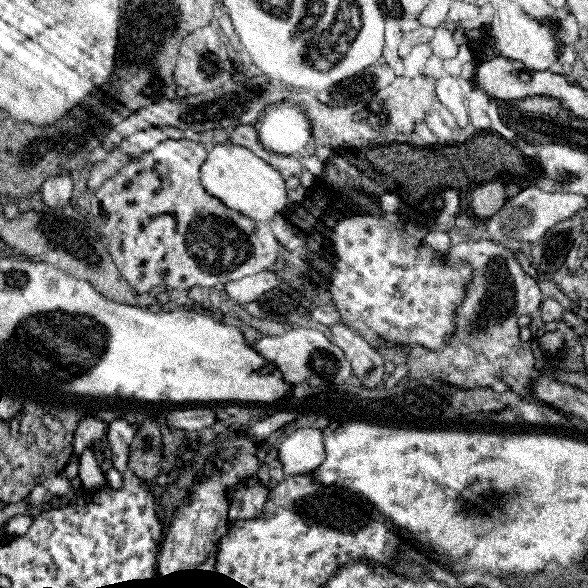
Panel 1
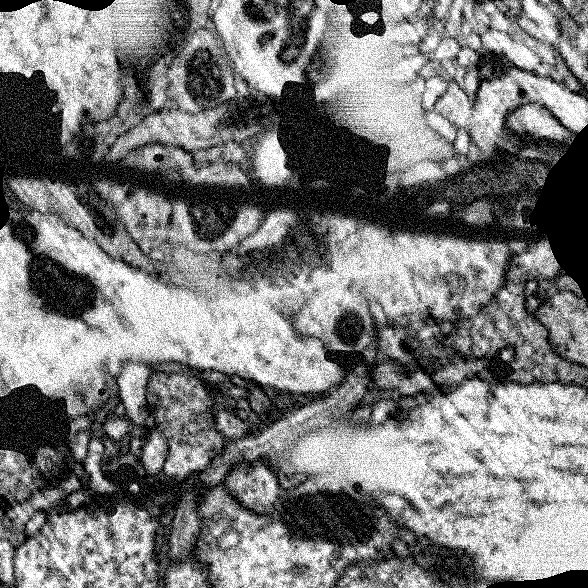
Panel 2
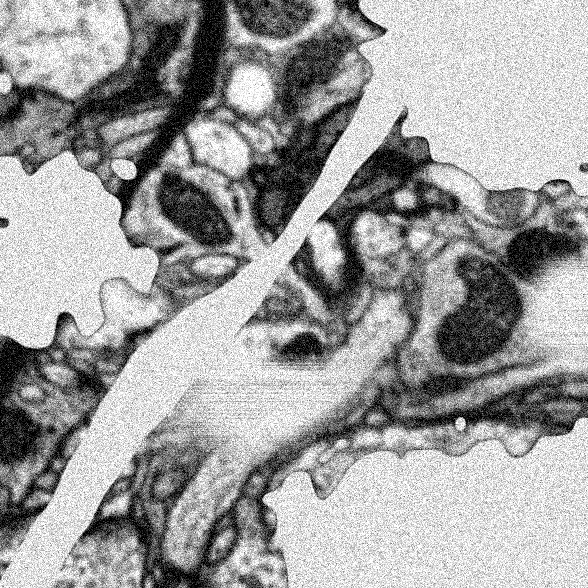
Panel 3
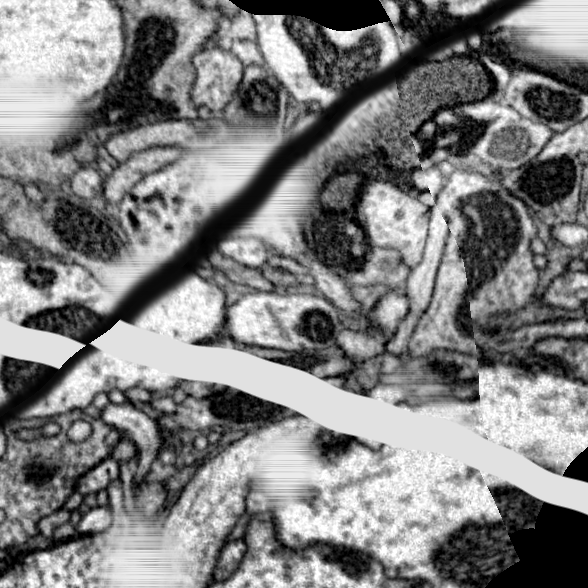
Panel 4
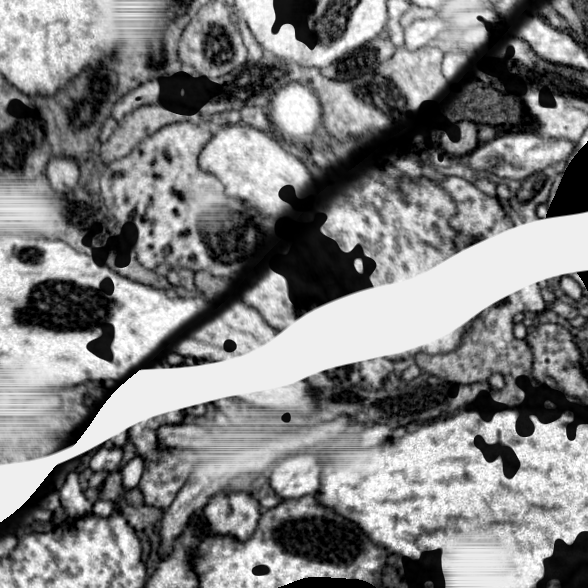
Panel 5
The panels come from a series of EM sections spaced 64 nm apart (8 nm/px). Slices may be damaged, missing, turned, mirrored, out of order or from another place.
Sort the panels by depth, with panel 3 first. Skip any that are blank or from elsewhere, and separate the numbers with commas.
3, 4, 1, 5, 2

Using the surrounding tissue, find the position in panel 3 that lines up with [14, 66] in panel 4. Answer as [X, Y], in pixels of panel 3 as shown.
[25, 58]

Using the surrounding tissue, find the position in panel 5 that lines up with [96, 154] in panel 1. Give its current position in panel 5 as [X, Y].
[99, 127]

